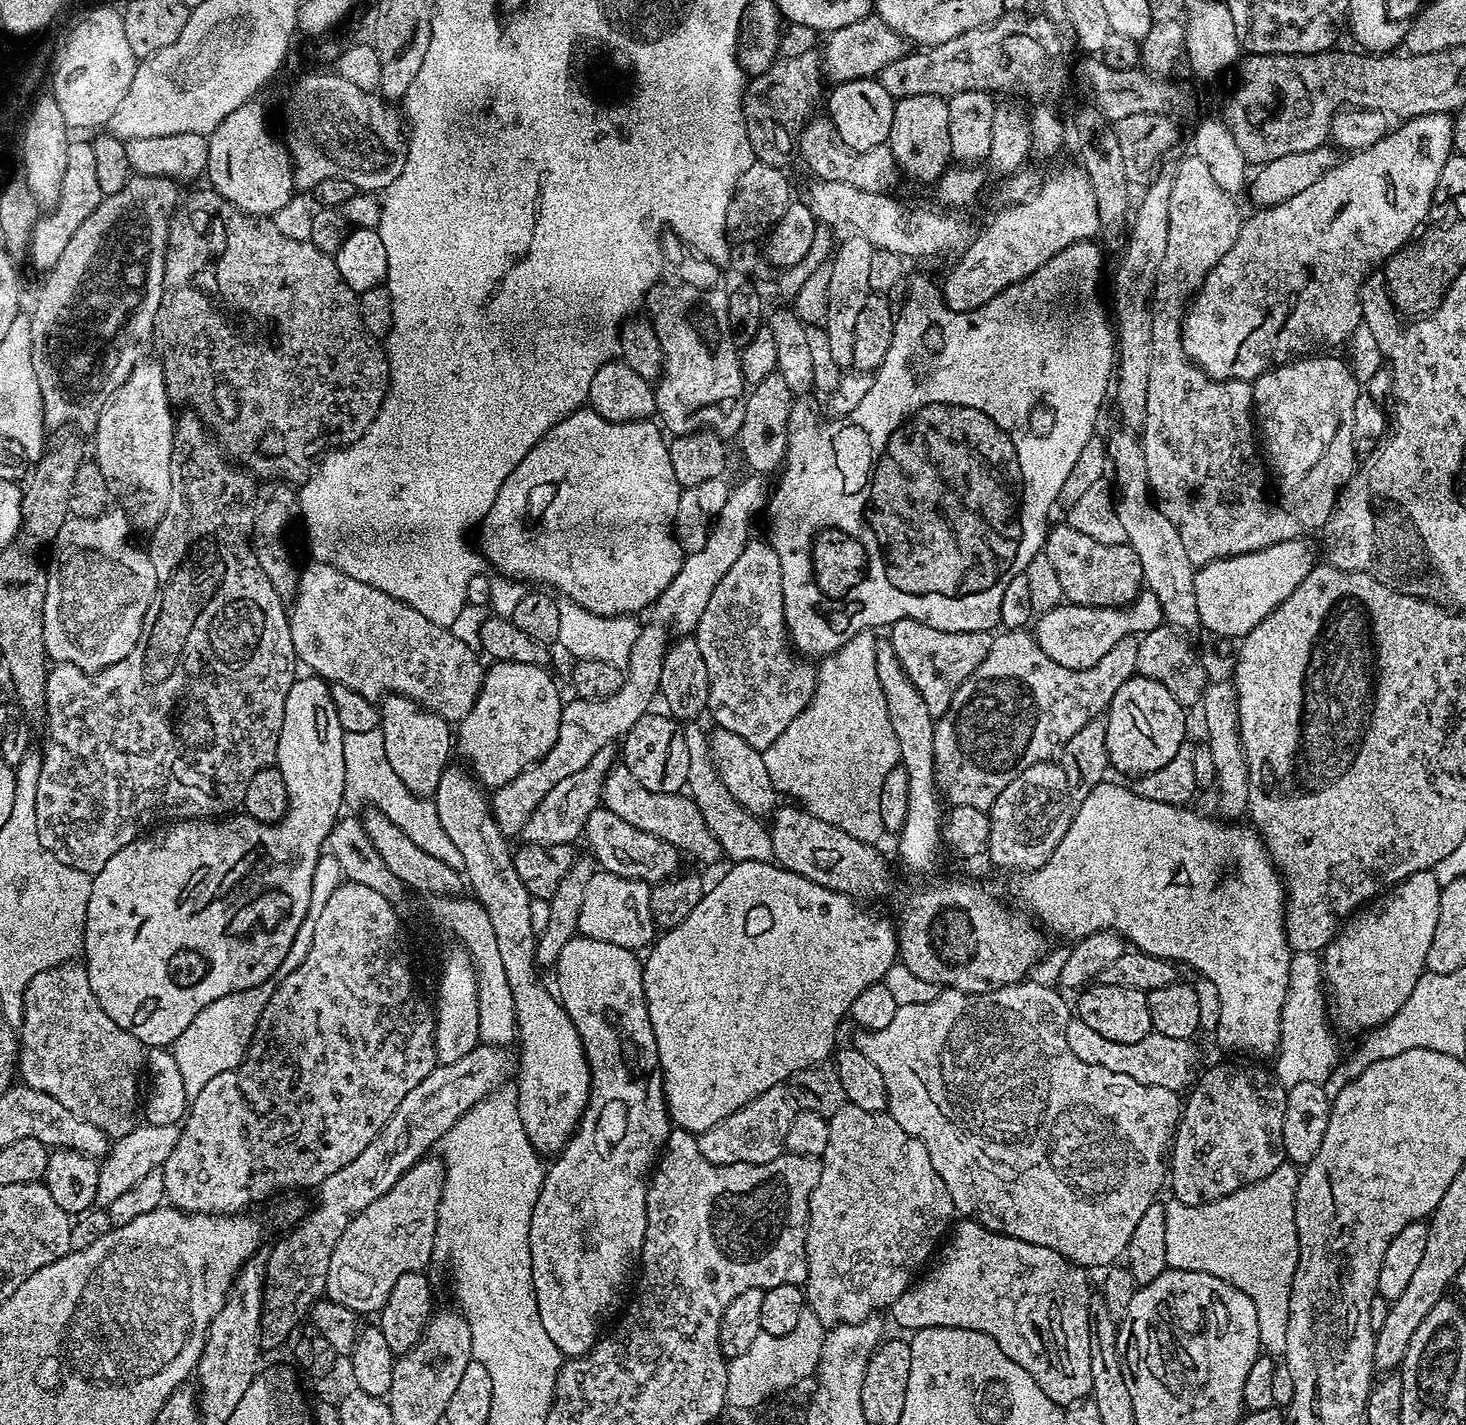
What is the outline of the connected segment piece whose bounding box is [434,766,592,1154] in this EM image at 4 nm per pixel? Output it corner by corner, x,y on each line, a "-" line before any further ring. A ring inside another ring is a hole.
449,766
444,769
434,799
438,804
443,830
450,836
452,842
461,848
462,868
466,873
467,883
468,880
472,883
471,895
479,900
490,918
490,926
494,926
494,934
498,938
498,950
502,953
502,964
506,966
506,976
510,978
516,1003
518,1044
521,1044
520,1056
518,1052
518,1079
515,1081
517,1084
514,1084
514,1091
522,1126
537,1152
559,1154
572,1133
576,1131
584,1107
588,1105
588,1095
592,1089
592,1071
588,1068
588,1055
584,1052
584,1043
580,1041
580,1034
573,1026
572,1019
568,1017
568,1011
554,995
553,989
551,987
548,989
536,973
538,933
534,930
534,926
530,926
530,902
534,897
526,890
526,886
522,886
522,878
518,878
518,870
512,861
513,849
511,847
508,849
509,837
504,835
494,818
489,793
475,775
467,767
464,768

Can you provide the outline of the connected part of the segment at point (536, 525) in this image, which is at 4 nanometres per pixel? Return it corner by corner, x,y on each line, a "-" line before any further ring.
591,410
571,412
566,419
555,424
528,451
526,458
522,458
522,462
518,462
518,466
508,475
506,482
502,482
486,518
478,529
478,537
480,536
478,548
483,559
487,563
489,560
500,571
501,577
515,578
520,582
532,579
541,580
544,584
553,584
554,587
568,595
565,597
571,603
581,604
587,612
593,612
599,616
640,614
636,612
642,611
647,604
655,605
659,601
660,595
670,586
670,582
674,582
685,558
685,553
674,535
673,528
682,489
680,483
674,478
674,466
670,466
670,454
668,453
669,441
664,440
663,435
665,436
665,433
662,431
661,425
651,419
615,424

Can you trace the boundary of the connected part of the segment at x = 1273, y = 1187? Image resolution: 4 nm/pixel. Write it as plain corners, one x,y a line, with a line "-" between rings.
1285,1162
1266,1178
1239,1188
1234,1194
1212,1200
1208,1204
1184,1204
1175,1198
1167,1201
1166,1262
1168,1268
1205,1272
1230,1282
1254,1302
1258,1314
1260,1347
1268,1354
1286,1350
1286,1330
1290,1322
1290,1294
1298,1266
1298,1230
1296,1229
1296,1187
1300,1181
1297,1165

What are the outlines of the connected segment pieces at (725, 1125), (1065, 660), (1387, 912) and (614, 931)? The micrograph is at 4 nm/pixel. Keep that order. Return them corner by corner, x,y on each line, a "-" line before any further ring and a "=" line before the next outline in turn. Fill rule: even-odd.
787,1083
770,1086
766,1094
754,1098
746,1106
734,1110
722,1122
696,1136
698,1148
708,1162
715,1164
765,1164
785,1155
786,1134
798,1111
791,1087
=
1144,590
1127,606
1101,608
1099,610
1084,610
1072,621
1064,610
1045,612
1039,617
1039,639
1052,658
1070,670
1082,670
1102,662
1118,642
1136,638
1145,632
1161,627
1165,623
1162,602
1155,593
=
1435,871
1419,872
1389,887
1375,897
1367,906
1361,907
1343,925
1341,931
1322,953
1322,971
1330,1000
1336,1003
1336,1012
1348,1028
1371,1030
1385,1024
1390,1017
1402,1010
1402,1002
1410,998
1410,993
1418,983
1418,978
1427,969
1426,953
1434,938
1434,926
1438,926
1441,884
1436,881
=
598,870
586,886
586,899
582,902
582,914
578,914
577,933
598,942
614,942
616,946
641,950
657,939
658,929
654,914
650,912
652,888
646,880
631,880
613,872

